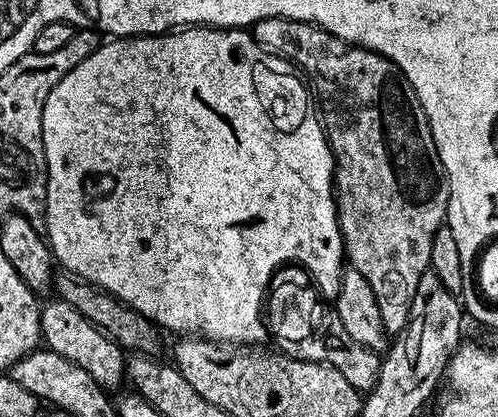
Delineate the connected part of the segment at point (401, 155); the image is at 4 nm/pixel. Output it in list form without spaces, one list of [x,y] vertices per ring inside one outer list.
[[[269,17],[257,21],[253,28],[255,40],[264,51],[271,52],[280,60],[292,59],[298,70],[315,86],[315,91],[319,94],[319,107],[323,121],[323,130],[327,132],[327,141],[331,145],[331,151],[335,154],[335,189],[337,192],[337,210],[339,213],[339,228],[343,234],[343,250],[348,264],[369,281],[369,289],[377,297],[377,307],[381,309],[381,321],[389,333],[398,333],[405,329],[410,321],[411,302],[414,293],[417,292],[417,285],[423,274],[431,266],[431,254],[433,253],[433,237],[445,225],[447,217],[447,206],[449,205],[449,185],[447,184],[447,174],[441,165],[441,157],[437,153],[437,145],[433,141],[433,133],[429,121],[425,117],[425,109],[413,89],[413,85],[399,72],[399,66],[393,61],[389,61],[383,55],[378,55],[375,51],[370,51],[364,47],[349,45],[344,39],[339,39],[333,33],[325,29],[316,27],[313,23],[302,23],[292,19],[281,17]]]

